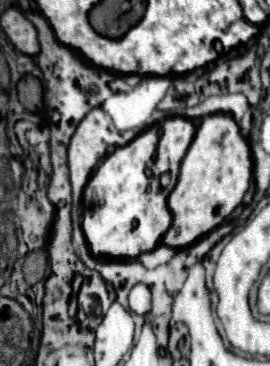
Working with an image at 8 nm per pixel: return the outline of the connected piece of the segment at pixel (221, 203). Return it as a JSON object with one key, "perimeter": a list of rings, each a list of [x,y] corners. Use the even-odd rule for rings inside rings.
{"perimeter":[[[216,112],[200,120],[196,136],[182,160],[178,184],[168,196],[172,212],[172,226],[164,234],[162,242],[172,248],[184,248],[220,226],[234,208],[242,202],[252,182],[252,152],[246,136],[240,134],[240,126],[232,116]]]}

